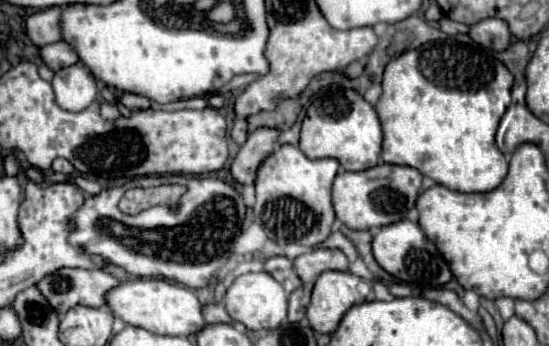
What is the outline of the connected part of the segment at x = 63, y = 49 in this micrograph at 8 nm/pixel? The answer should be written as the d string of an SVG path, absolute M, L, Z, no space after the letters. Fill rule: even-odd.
M59 41L59 43L51 43L51 45L45 45L41 49L41 57L43 61L53 69L63 69L63 67L69 67L69 65L75 65L79 61L75 49L65 43L65 41Z

